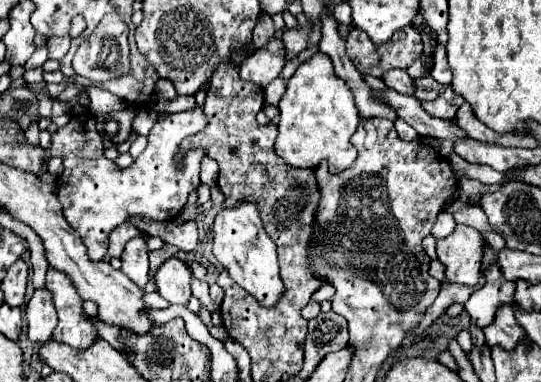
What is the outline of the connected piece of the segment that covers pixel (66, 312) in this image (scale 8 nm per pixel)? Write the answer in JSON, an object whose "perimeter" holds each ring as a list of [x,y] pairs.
{"perimeter":[[[50,267],[46,273],[46,287],[52,291],[54,307],[58,311],[58,327],[54,329],[54,339],[68,343],[70,347],[88,347],[98,337],[98,333],[84,317],[82,301],[76,295],[72,281],[64,273]]]}

